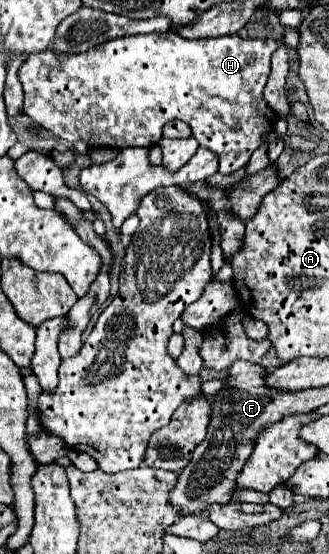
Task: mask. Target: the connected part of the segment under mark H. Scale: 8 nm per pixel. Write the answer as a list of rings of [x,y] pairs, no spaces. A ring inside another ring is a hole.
[[[163,32],[163,34],[139,34],[139,36],[123,36],[123,38],[115,38],[115,40],[109,40],[105,44],[99,44],[91,50],[87,50],[85,54],[57,54],[53,50],[45,50],[45,52],[39,52],[39,54],[29,54],[29,58],[21,64],[19,68],[19,80],[23,84],[23,90],[25,90],[25,104],[23,104],[23,112],[33,120],[37,122],[39,126],[47,128],[49,132],[53,132],[55,136],[75,144],[77,140],[83,140],[87,142],[89,146],[113,146],[113,148],[129,148],[129,146],[155,146],[161,138],[161,132],[163,132],[163,126],[177,118],[177,120],[183,120],[191,126],[193,130],[193,136],[197,138],[197,142],[201,146],[207,146],[209,150],[213,150],[219,158],[219,172],[221,174],[231,174],[235,170],[239,170],[243,164],[249,162],[253,150],[257,150],[257,146],[261,146],[263,142],[263,134],[273,128],[273,122],[275,122],[275,112],[265,104],[263,100],[263,88],[269,80],[269,74],[271,74],[271,54],[279,48],[279,42],[273,40],[273,38],[241,38],[239,34],[233,34],[233,36],[223,36],[223,38],[213,38],[213,40],[185,40],[181,38],[177,32]]]

